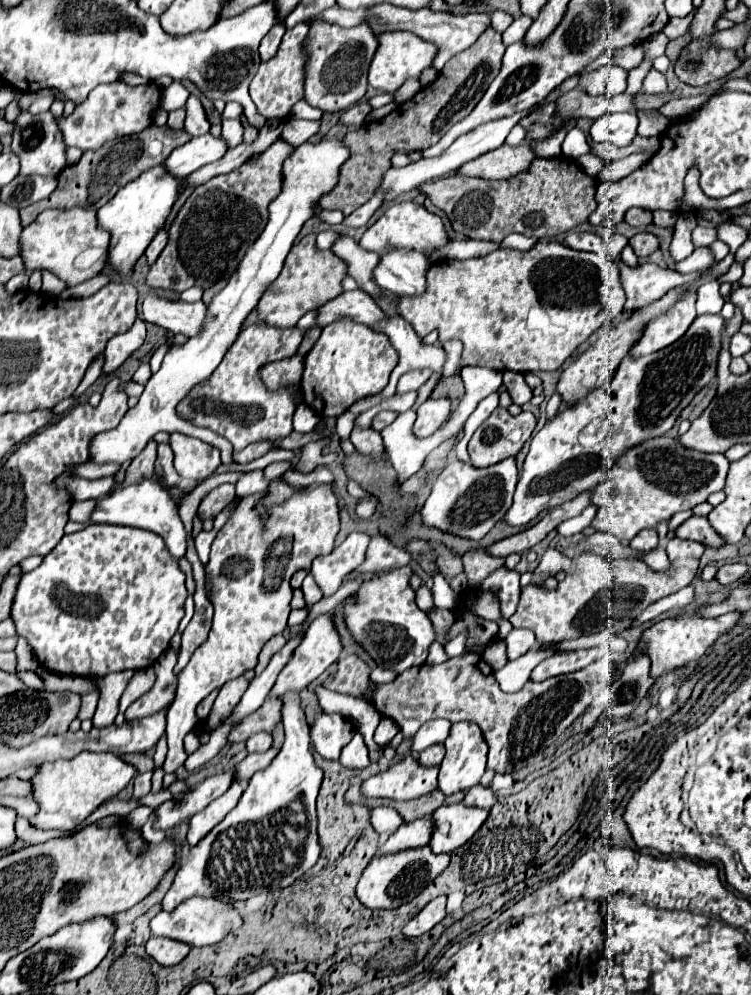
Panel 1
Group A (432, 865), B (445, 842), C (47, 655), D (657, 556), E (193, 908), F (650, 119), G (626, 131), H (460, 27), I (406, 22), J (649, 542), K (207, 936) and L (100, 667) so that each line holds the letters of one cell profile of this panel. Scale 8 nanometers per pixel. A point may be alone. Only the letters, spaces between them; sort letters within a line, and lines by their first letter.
A
B
C L
D
E K
F
G
H I
J

